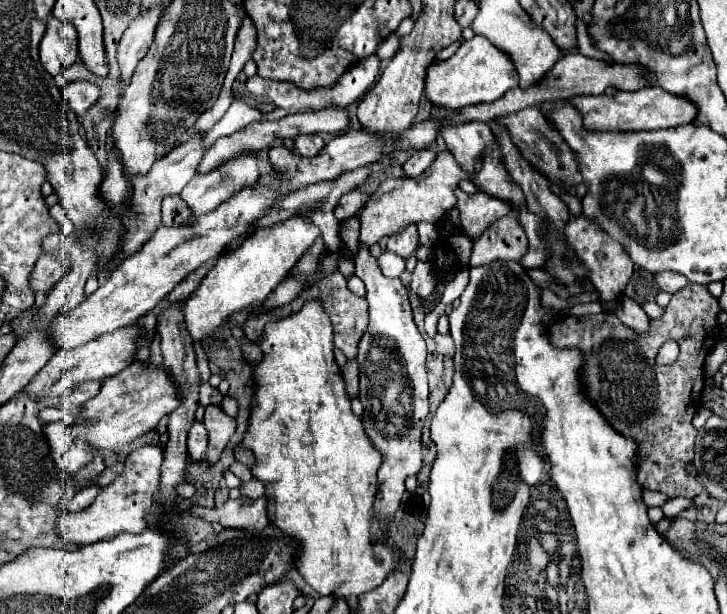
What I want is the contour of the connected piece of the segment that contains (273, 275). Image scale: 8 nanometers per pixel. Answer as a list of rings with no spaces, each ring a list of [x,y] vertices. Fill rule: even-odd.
[[[291,216],[281,224],[273,224],[269,228],[253,232],[237,248],[225,252],[201,280],[193,296],[189,296],[189,300],[185,302],[183,314],[191,338],[201,340],[203,336],[209,336],[215,328],[219,328],[219,324],[229,314],[243,308],[259,306],[267,298],[267,294],[273,292],[275,286],[289,274],[289,268],[297,264],[305,250],[311,248],[319,234],[319,228],[309,224],[305,216]]]

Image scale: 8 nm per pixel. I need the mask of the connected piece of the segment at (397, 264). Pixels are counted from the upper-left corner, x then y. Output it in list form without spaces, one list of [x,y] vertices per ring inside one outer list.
[[[383,252],[379,258],[377,258],[377,264],[381,268],[381,274],[387,276],[387,278],[397,278],[403,274],[405,270],[405,260],[401,260],[399,256],[395,254],[389,254],[389,252]]]

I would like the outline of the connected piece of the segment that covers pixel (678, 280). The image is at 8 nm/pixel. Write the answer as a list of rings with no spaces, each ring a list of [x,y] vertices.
[[[659,272],[659,274],[653,274],[653,280],[659,286],[659,290],[669,292],[669,294],[673,294],[679,288],[683,288],[685,284],[689,284],[687,278],[681,276],[681,274],[677,274],[677,272]]]

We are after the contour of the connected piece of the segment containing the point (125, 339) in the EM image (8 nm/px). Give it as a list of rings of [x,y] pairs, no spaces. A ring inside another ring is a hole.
[[[125,326],[117,332],[99,336],[97,340],[77,346],[73,350],[57,350],[55,356],[49,360],[49,364],[33,378],[33,382],[27,386],[29,392],[37,396],[47,398],[59,398],[65,394],[71,394],[75,388],[79,388],[87,380],[105,380],[109,376],[115,376],[125,366],[129,366],[133,360],[129,360],[129,352],[133,352],[133,336],[137,336],[137,328]]]

